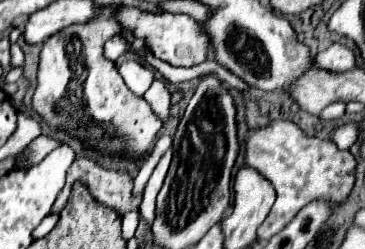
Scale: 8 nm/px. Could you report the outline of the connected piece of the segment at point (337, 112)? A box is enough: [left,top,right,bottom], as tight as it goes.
[320,102,346,120]

